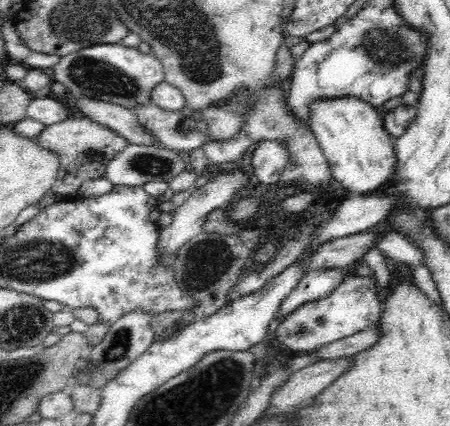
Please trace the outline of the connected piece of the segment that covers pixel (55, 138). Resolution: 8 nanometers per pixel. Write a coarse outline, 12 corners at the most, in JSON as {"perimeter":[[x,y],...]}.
{"perimeter":[[77,114],[45,126],[40,147],[60,155],[58,196],[105,179],[129,145],[112,129]]}

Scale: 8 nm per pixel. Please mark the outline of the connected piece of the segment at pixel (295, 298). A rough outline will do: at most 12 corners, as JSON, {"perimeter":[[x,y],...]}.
{"perimeter":[[348,267],[307,272],[284,298],[274,319],[305,302],[330,296],[358,270]]}

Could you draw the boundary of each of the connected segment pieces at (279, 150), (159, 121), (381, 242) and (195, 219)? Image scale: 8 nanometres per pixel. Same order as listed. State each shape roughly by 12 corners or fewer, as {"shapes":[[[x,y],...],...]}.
{"shapes":[[[272,140],[253,147],[252,170],[262,186],[275,187],[288,151]],[[136,104],[160,146],[184,154],[210,145],[208,123],[186,106]],[[395,230],[376,239],[383,255],[409,266],[424,265],[424,253]],[[244,167],[197,188],[160,229],[158,253],[202,232],[206,216],[226,208],[250,180]]]}

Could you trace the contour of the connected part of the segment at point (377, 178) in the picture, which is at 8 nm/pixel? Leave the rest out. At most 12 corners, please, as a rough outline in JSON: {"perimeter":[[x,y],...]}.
{"perimeter":[[316,99],[309,125],[333,181],[364,194],[396,176],[373,105]]}

